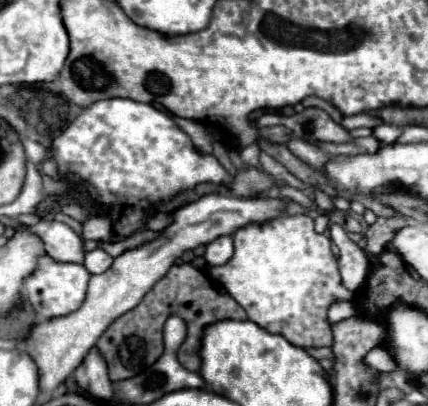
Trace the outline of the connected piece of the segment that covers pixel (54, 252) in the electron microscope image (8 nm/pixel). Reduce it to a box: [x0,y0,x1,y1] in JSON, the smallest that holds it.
[26,221,82,263]

